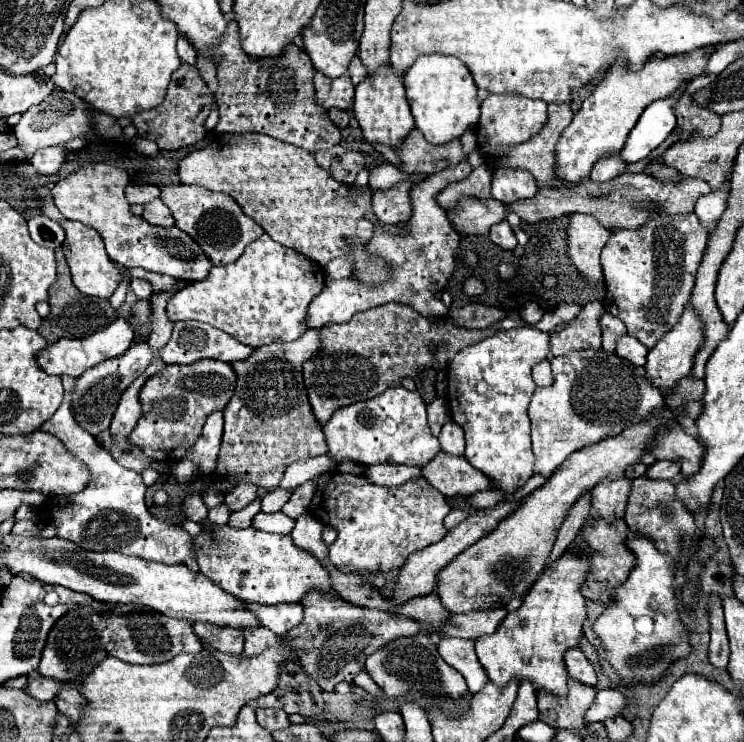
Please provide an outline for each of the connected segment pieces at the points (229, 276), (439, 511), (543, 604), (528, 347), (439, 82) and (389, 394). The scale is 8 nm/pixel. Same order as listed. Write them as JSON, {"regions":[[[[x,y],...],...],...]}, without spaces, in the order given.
{"regions":[[[[264,233],[244,249],[238,261],[212,267],[204,281],[194,281],[180,289],[168,301],[168,319],[172,323],[188,319],[208,323],[256,349],[276,339],[294,341],[306,331],[306,309],[322,291],[324,277],[324,269],[318,263],[278,245]]],[[[330,471],[314,481],[316,493],[308,511],[320,523],[336,529],[338,539],[328,547],[328,559],[342,573],[386,573],[400,569],[408,555],[440,541],[448,533],[442,521],[450,505],[424,477],[410,479],[400,487],[380,487],[364,475]]],[[[578,535],[570,543],[570,547],[562,553],[562,557],[544,569],[540,579],[532,585],[532,589],[524,597],[522,607],[514,613],[508,613],[508,617],[500,623],[496,633],[476,639],[478,661],[494,685],[506,685],[512,679],[516,679],[516,681],[528,679],[536,691],[546,691],[546,693],[562,695],[562,697],[568,695],[568,673],[566,673],[566,665],[564,665],[564,653],[570,647],[578,647],[578,643],[582,639],[582,625],[588,617],[586,599],[580,593],[580,585],[584,583],[584,577],[588,575],[588,569],[590,569],[584,553],[590,553],[590,549],[584,543],[584,539]]],[[[518,327],[510,331],[498,331],[494,337],[488,337],[476,345],[470,345],[456,353],[454,361],[448,367],[448,393],[446,403],[452,419],[466,433],[466,461],[472,463],[478,471],[492,479],[492,485],[504,491],[504,501],[514,501],[514,491],[526,485],[526,481],[534,475],[534,453],[530,449],[530,419],[528,419],[528,403],[536,389],[532,381],[532,367],[546,359],[550,353],[550,335],[538,331],[534,327]]],[[[420,55],[416,63],[402,77],[406,99],[410,103],[416,127],[422,131],[428,143],[446,145],[452,139],[460,139],[468,129],[480,121],[478,87],[468,73],[468,67],[456,57],[446,55]]],[[[390,387],[382,395],[338,409],[324,425],[328,455],[336,461],[354,459],[362,465],[416,465],[424,467],[440,453],[438,439],[430,433],[426,405],[418,391]]]]}

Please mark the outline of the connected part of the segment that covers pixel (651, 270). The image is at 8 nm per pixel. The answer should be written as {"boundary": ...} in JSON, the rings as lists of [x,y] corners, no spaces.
{"boundary":[[[688,213],[688,215],[656,215],[636,231],[614,231],[608,243],[604,245],[600,257],[606,281],[604,307],[614,317],[622,319],[628,329],[628,335],[636,337],[648,349],[652,349],[656,341],[664,333],[668,333],[668,329],[672,329],[676,321],[680,321],[680,313],[684,311],[684,305],[688,305],[688,299],[694,289],[696,271],[702,261],[706,241],[708,233],[704,233],[704,225],[700,225],[696,213]]]}

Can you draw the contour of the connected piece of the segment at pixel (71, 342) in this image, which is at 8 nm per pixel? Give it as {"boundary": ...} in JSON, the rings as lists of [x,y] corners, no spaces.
{"boundary":[[[116,319],[112,325],[108,325],[106,329],[92,333],[84,339],[60,339],[52,345],[48,345],[46,349],[42,349],[36,355],[36,363],[40,365],[40,369],[44,369],[48,375],[68,375],[68,377],[80,377],[86,369],[90,369],[92,365],[98,365],[100,361],[112,359],[112,357],[120,357],[122,353],[126,353],[126,349],[132,347],[136,333],[132,333],[132,325],[128,325],[126,319]]]}

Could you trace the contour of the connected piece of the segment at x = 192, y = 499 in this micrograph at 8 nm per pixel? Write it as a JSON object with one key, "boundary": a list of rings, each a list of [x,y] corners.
{"boundary":[[[192,493],[184,501],[184,515],[194,523],[202,523],[208,517],[208,507],[204,505],[202,493]]]}

